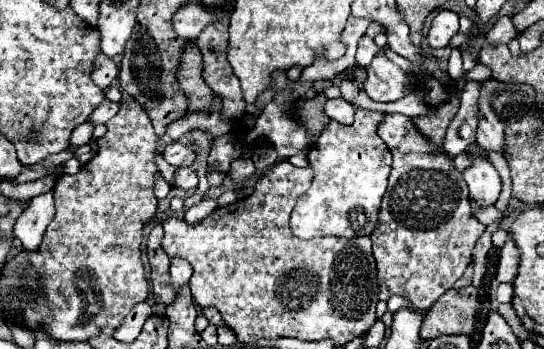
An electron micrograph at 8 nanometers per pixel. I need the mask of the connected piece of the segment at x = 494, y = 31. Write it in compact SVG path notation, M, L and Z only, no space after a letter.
M503 16L503 18L499 18L499 20L491 26L491 30L485 34L483 42L491 42L491 46L497 46L497 44L501 44L501 42L513 40L515 36L517 36L517 30L515 30L515 26L511 24L511 18Z

